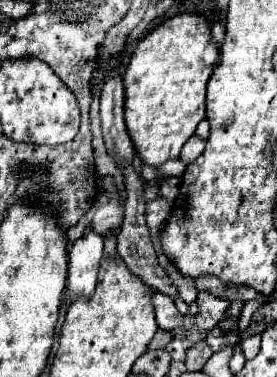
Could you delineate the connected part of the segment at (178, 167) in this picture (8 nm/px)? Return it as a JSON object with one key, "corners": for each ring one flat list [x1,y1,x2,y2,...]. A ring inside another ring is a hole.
{"corners":[[176,158,176,160,170,160,170,162,162,164,162,166,158,168,158,172,164,174,164,176,180,176,180,174,184,172,184,168,186,168,186,164,180,162,180,158]]}

